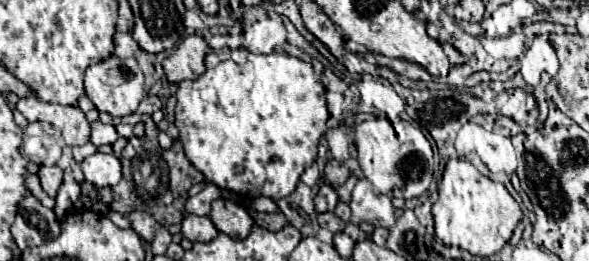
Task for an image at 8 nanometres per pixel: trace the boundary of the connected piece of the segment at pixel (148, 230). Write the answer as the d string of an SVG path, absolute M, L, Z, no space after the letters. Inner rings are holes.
M130 212L128 214L128 220L132 222L132 230L142 236L144 240L152 240L154 238L154 226L156 226L156 220L148 214L148 212Z

